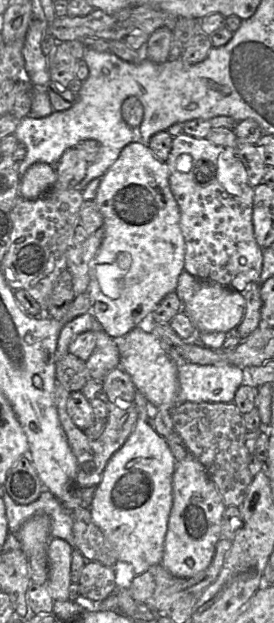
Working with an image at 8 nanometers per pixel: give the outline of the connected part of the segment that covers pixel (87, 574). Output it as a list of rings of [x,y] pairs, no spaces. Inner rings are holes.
[[[87,561],[78,581],[81,602],[101,603],[116,589],[112,567],[94,561]]]

